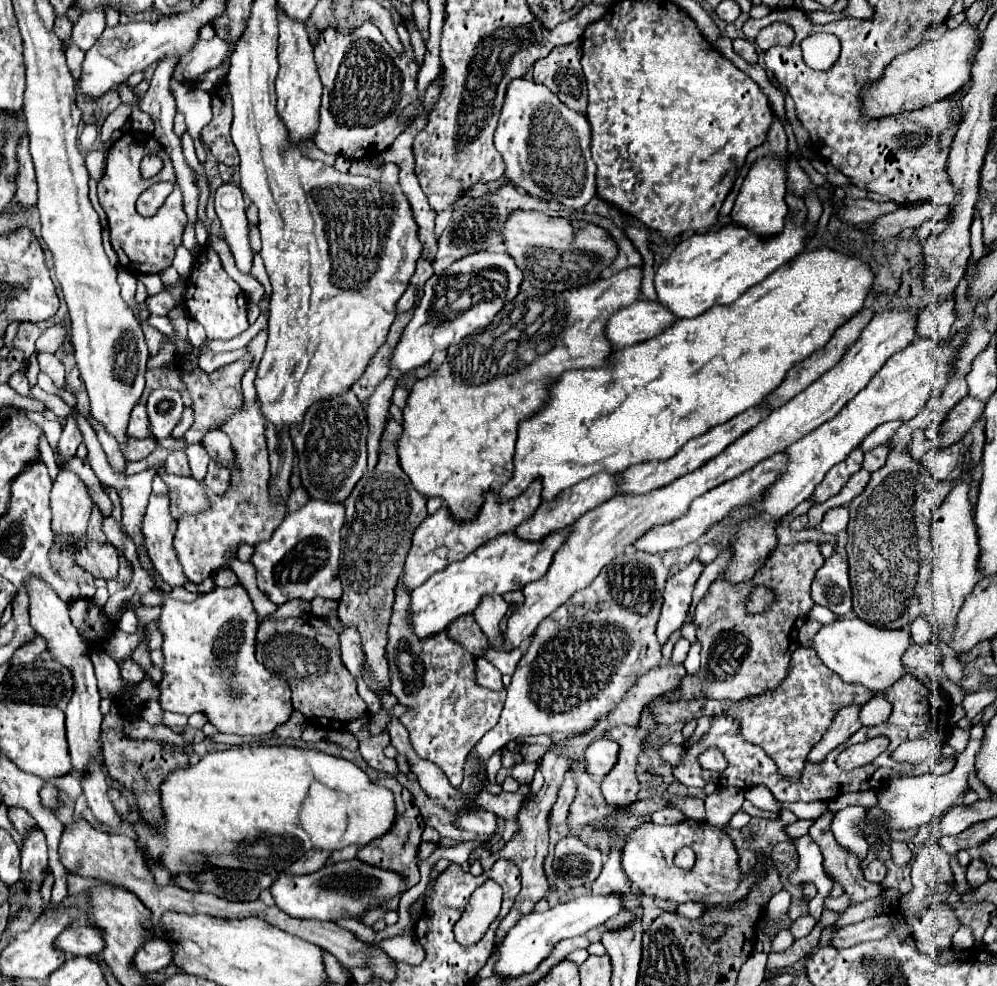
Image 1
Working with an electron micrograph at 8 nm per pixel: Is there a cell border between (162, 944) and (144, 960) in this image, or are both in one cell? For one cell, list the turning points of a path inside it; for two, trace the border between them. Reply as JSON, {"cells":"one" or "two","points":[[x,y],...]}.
{"cells":"one","points":[[146,960]]}

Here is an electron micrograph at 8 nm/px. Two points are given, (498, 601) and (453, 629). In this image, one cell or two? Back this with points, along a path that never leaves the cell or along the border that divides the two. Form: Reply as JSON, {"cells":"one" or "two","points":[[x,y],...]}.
{"cells":"two","points":[[473,613],[476,622],[480,625],[480,628],[484,631],[484,634],[486,634],[486,636],[488,637],[488,640],[491,643],[491,649]]}

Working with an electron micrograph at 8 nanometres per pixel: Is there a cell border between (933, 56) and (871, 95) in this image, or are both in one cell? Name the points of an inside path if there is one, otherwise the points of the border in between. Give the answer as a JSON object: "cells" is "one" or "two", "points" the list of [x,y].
{"cells":"one","points":[[900,75]]}

